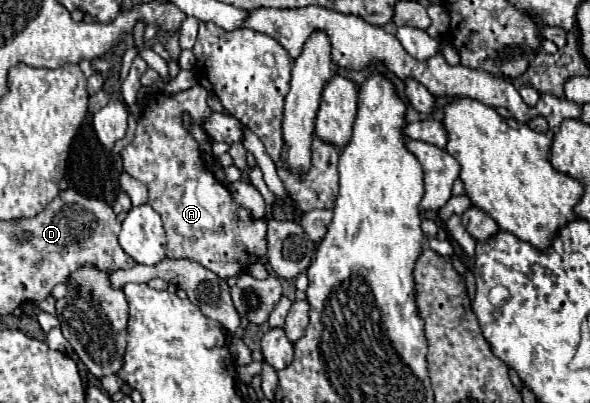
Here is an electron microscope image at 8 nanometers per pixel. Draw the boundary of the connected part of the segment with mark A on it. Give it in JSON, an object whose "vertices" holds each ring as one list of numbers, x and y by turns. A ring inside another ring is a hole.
{"vertices":[[196,84,184,92,178,92,174,96,164,96,164,94,154,96,138,120,134,140,122,150,120,158,122,158,124,170,132,178,136,178,148,186,148,192,150,192,148,204,162,216,162,222,164,222,164,230,166,230,166,238,168,238,166,256,168,258,188,258,188,260,198,262,200,266,212,270,220,278,230,278,230,276,238,276,240,272,248,270,248,266,254,264,256,260,266,262,266,222,254,220,252,214,232,198,228,188,212,176,212,172,206,168,206,164,202,160,198,142,186,132,186,128,182,124,182,112,190,112,192,120,204,120,204,116,208,116,208,112,212,112,208,108,206,100,208,100,208,90,202,88,200,84]]}

